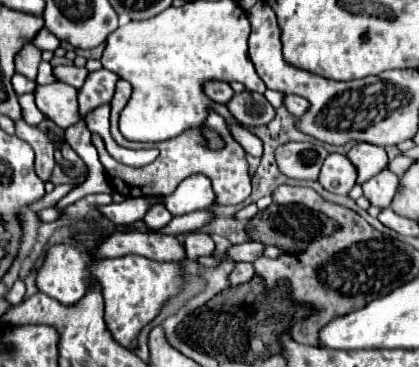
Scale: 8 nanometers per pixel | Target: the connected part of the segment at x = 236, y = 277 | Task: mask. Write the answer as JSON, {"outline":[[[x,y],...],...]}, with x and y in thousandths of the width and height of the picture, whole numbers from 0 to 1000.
{"outline":[[[573,714],[573,719],[563,719],[558,736],[549,741],[544,763],[549,763],[549,779],[568,779],[568,774],[592,768],[601,752],[606,752],[606,730],[601,730],[601,719],[592,719],[592,714]]]}

